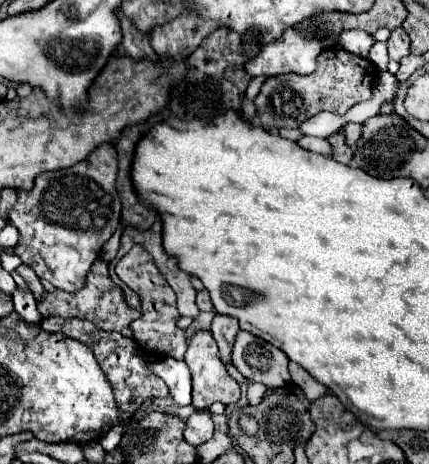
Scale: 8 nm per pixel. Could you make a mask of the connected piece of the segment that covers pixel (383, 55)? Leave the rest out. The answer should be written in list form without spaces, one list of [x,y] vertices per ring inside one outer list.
[[[374,42],[374,46],[370,48],[368,60],[378,68],[378,72],[386,70],[388,64],[388,50],[386,50],[386,42]]]

